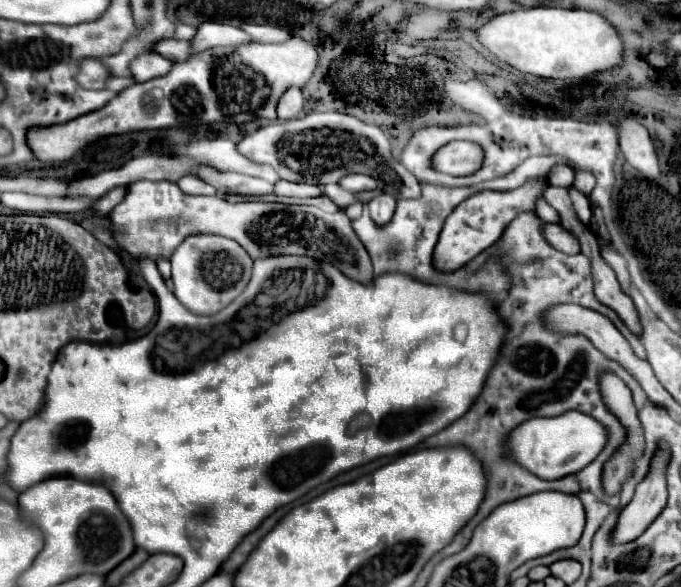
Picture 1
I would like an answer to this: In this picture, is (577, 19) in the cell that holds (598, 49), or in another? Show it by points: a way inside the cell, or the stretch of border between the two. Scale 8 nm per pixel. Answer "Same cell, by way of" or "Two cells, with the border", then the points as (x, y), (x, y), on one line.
Same cell, by way of (589, 35)

